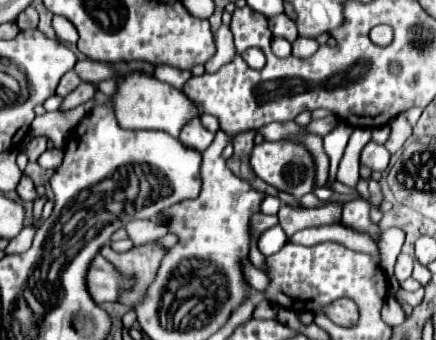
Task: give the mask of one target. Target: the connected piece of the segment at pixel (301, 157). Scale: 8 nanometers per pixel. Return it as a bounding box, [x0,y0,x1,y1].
[250,140,314,198]

